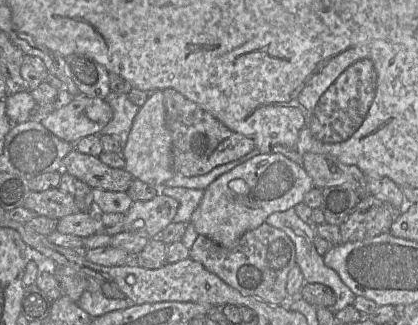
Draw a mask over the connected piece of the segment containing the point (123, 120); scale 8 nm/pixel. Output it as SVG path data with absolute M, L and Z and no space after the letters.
M110 92L105 98L113 110L112 119L101 129L101 135L113 135L118 139L121 149L125 146L139 106L132 103L127 94Z

